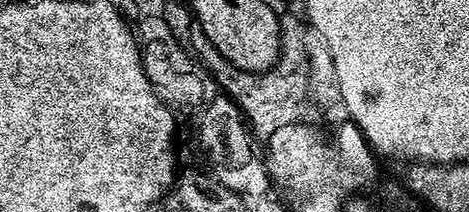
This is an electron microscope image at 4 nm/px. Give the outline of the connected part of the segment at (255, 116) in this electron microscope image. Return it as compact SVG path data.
M284 40L278 61L267 71L250 72L244 68L238 70L223 56L218 46L211 48L210 60L205 64L218 88L236 102L248 122L255 125L254 132L261 135L279 133L282 126L304 123L307 126L320 124L323 109L311 93L311 63L303 54L303 45L299 41Z

